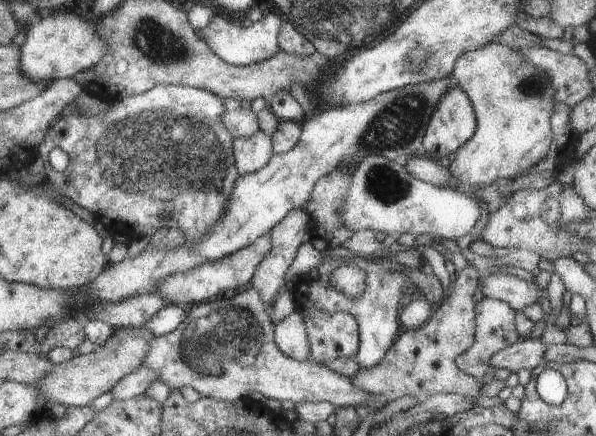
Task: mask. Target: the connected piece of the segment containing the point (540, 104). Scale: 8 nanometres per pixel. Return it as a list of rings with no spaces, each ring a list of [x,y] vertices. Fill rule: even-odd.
[[[495,41],[458,57],[450,76],[474,105],[478,128],[469,140],[456,149],[455,159],[448,167],[450,174],[458,181],[453,189],[475,197],[477,186],[493,184],[501,179],[509,181],[523,175],[535,162],[543,159],[554,139],[550,121],[555,108],[554,89],[545,73],[543,68],[536,68],[516,49]]]

